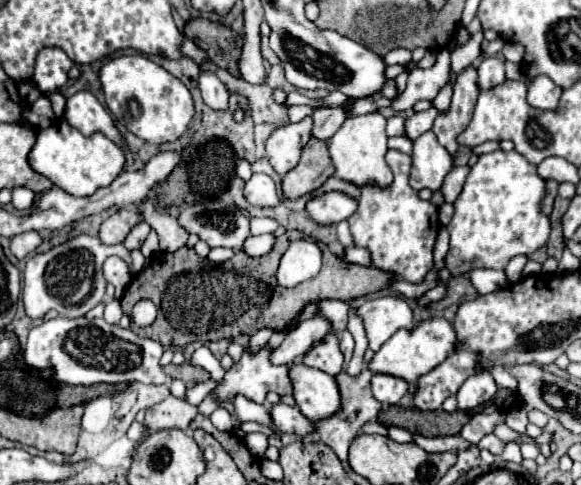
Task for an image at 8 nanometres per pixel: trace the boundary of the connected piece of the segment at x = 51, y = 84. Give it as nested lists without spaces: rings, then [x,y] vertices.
[[[45,47],[35,59],[33,81],[41,93],[53,93],[55,89],[67,83],[67,71],[73,67],[73,61],[59,47]]]

